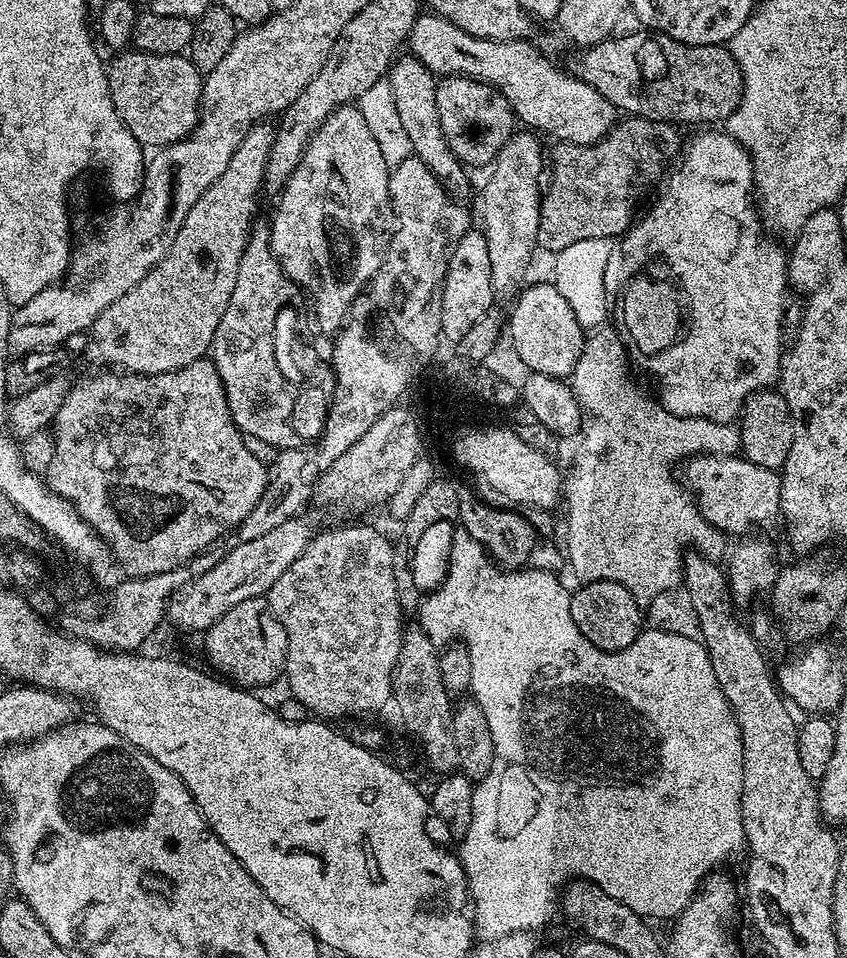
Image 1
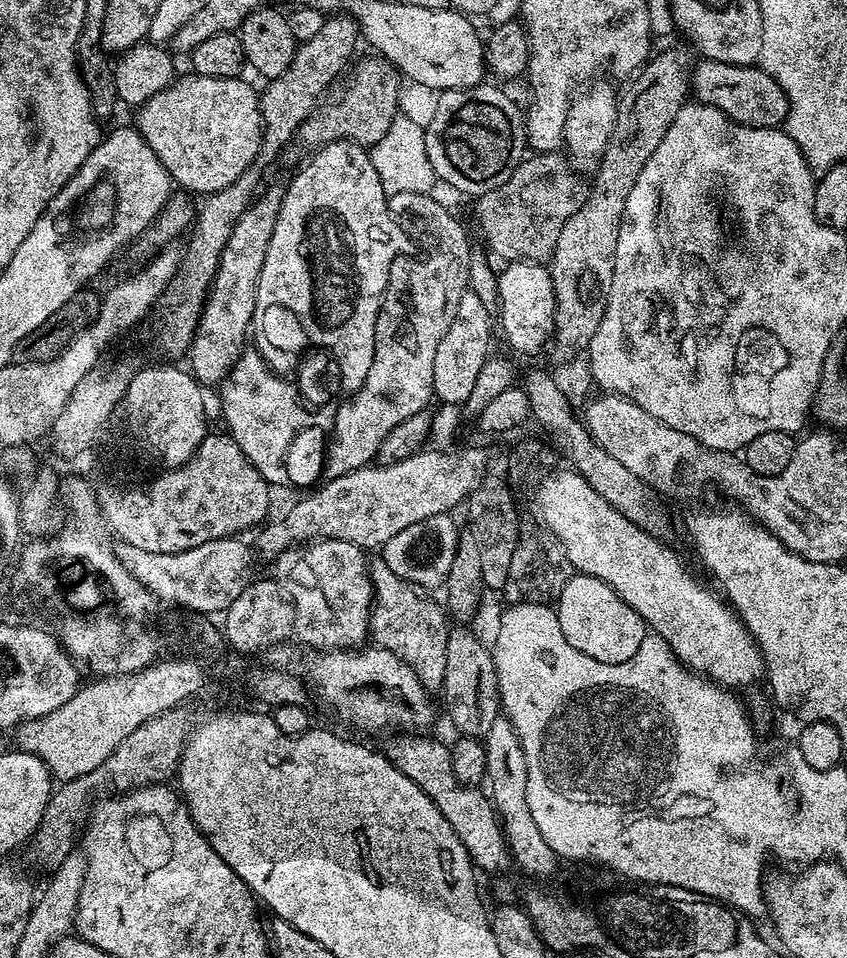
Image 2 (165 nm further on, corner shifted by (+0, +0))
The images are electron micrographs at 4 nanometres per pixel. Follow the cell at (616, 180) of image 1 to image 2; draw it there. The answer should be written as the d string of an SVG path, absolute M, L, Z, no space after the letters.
M559 151L532 154L521 160L502 186L475 197L476 224L484 235L483 243L492 247L504 262L551 261L566 218L584 204L586 184L575 175L579 176Z

